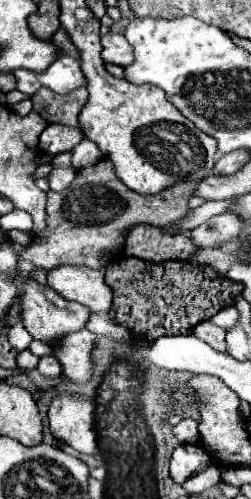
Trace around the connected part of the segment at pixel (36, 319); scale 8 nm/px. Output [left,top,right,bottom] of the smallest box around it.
[18,278,90,346]

